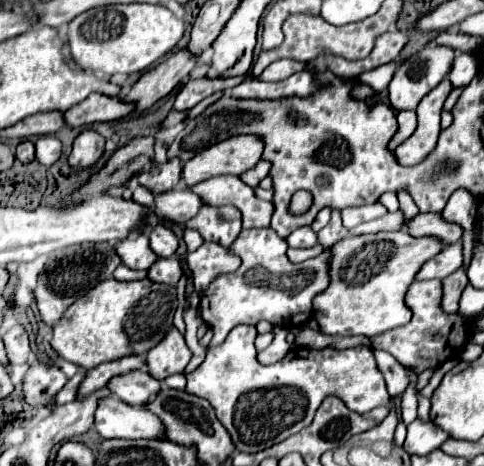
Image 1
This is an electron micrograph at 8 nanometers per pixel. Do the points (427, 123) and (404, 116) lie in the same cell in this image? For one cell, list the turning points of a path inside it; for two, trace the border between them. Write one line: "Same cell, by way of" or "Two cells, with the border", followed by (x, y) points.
Two cells, with the border (394, 152), (397, 150), (397, 147), (401, 145), (404, 141), (409, 139), (409, 137), (411, 137), (411, 135), (417, 129), (418, 123), (415, 110)

